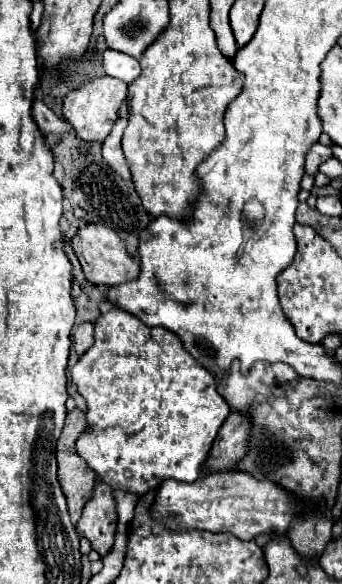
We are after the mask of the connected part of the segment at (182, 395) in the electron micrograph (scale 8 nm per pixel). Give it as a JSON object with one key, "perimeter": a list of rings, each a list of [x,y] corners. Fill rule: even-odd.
{"perimeter":[[[111,308],[109,312],[105,312],[105,314],[101,314],[97,318],[97,322],[95,322],[95,344],[73,366],[71,380],[77,386],[79,394],[87,400],[87,422],[89,422],[89,426],[81,434],[81,438],[77,440],[77,452],[79,452],[79,456],[99,474],[99,478],[103,482],[107,482],[115,490],[127,490],[127,492],[133,492],[133,494],[139,494],[139,496],[143,496],[151,488],[157,488],[167,478],[181,480],[181,482],[195,482],[201,476],[203,464],[205,464],[205,460],[209,456],[211,444],[213,444],[213,440],[215,440],[215,436],[217,436],[223,420],[227,420],[227,416],[231,412],[231,408],[225,402],[225,398],[217,392],[215,378],[205,368],[201,368],[195,362],[195,358],[183,348],[183,342],[179,340],[177,334],[173,334],[167,328],[161,328],[161,326],[149,328],[141,320],[137,320],[137,316],[131,316],[129,312],[123,312],[121,308]]]}

